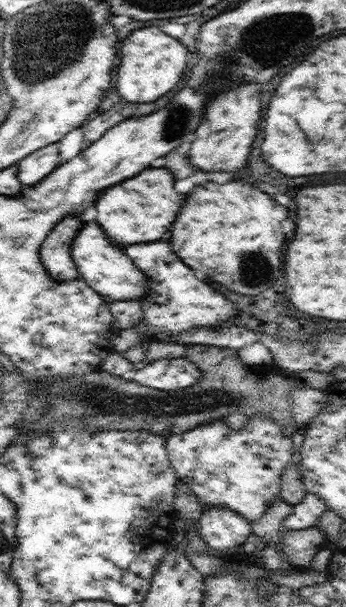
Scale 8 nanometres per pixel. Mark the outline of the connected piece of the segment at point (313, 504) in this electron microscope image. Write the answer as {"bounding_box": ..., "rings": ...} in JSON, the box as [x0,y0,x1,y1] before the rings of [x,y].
{"bounding_box":[284,492,327,531],"rings":[[[306,492],[303,501],[292,506],[292,512],[285,519],[284,526],[289,531],[311,528],[327,510],[327,504],[318,495]]]}

